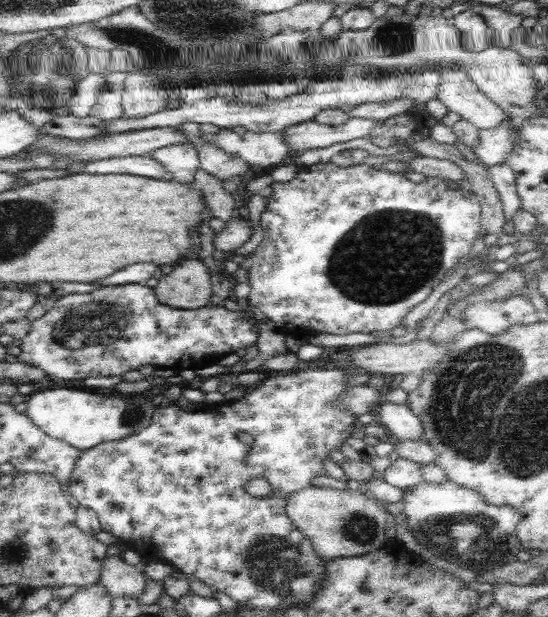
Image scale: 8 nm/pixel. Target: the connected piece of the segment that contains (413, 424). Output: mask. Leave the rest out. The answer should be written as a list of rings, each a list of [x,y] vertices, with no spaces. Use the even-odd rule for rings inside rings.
[[[383,399],[380,405],[374,409],[373,414],[376,416],[375,422],[386,429],[389,429],[398,439],[412,439],[413,441],[426,441],[424,434],[422,434],[422,424],[416,415],[411,413],[411,409],[404,405],[397,405],[396,403],[389,403]]]

